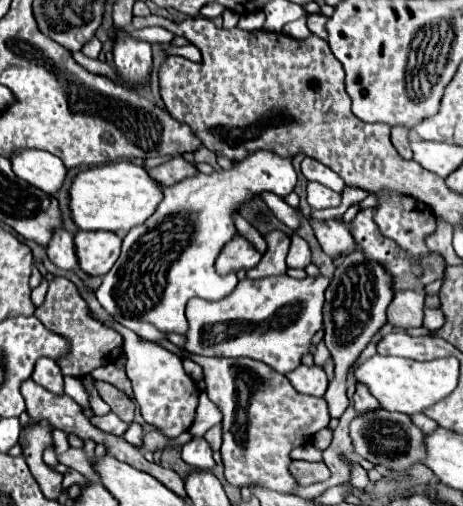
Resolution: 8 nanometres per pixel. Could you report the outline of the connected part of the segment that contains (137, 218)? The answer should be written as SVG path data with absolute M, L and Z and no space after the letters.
M112 162L112 164L104 164L104 166L96 166L96 168L88 168L82 170L72 186L70 186L70 210L72 210L72 218L76 222L76 226L80 230L105 230L118 234L121 239L126 236L130 228L144 224L154 210L158 208L158 204L164 198L164 190L162 186L148 174L146 168L134 164L134 162Z

